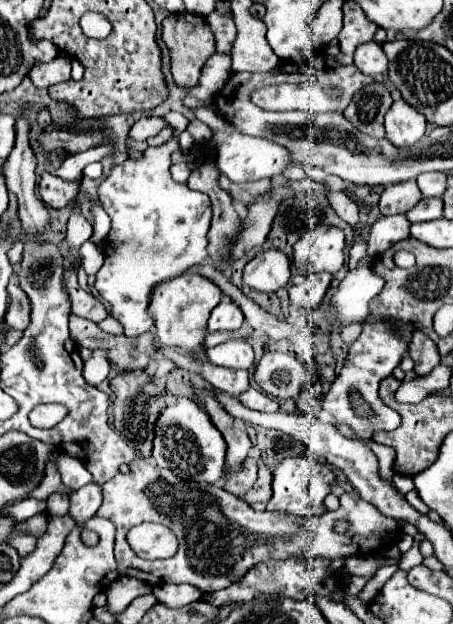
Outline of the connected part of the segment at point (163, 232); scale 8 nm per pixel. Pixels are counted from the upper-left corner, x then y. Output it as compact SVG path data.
M167 113L165 121L174 129L169 143L161 147L149 147L141 161L125 161L113 167L111 175L99 187L99 199L111 217L109 237L115 241L115 251L105 259L103 267L97 271L95 289L111 305L111 315L125 327L127 337L137 337L153 327L153 319L147 313L151 289L171 277L185 273L189 267L207 261L207 231L211 223L211 199L205 193L193 191L183 183L177 183L169 175L171 153L179 149L179 135L186 129L187 119L181 113Z

